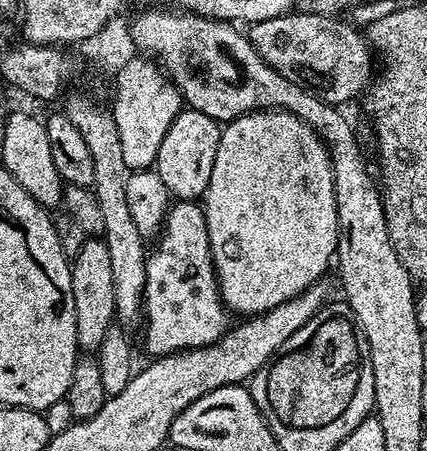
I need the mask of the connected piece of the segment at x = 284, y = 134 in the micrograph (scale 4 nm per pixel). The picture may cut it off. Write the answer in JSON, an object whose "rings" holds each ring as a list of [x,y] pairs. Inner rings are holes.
{"rings":[[[258,111],[258,112],[255,112],[255,113],[244,113],[244,115],[243,115],[243,116],[241,116],[241,117],[237,117],[237,118],[236,118],[236,119],[235,119],[235,120],[233,120],[233,121],[231,121],[231,122],[228,122],[228,124],[226,124],[226,125],[225,125],[225,126],[224,126],[224,128],[222,128],[222,130],[221,130],[221,138],[220,138],[220,139],[219,139],[219,151],[215,151],[215,168],[214,168],[214,169],[212,169],[212,171],[211,171],[211,183],[210,183],[210,184],[209,184],[209,186],[208,186],[208,187],[207,187],[207,191],[206,191],[206,192],[205,192],[205,195],[204,195],[204,198],[203,198],[203,208],[204,208],[204,210],[205,210],[205,222],[206,222],[206,223],[207,223],[207,235],[208,235],[208,236],[209,236],[209,242],[210,242],[210,243],[211,243],[211,255],[212,255],[212,256],[213,256],[213,270],[215,270],[215,272],[217,272],[217,288],[218,288],[218,290],[219,290],[219,292],[220,292],[220,295],[221,295],[221,299],[222,299],[222,301],[224,301],[224,303],[225,303],[225,307],[226,307],[226,310],[229,310],[229,311],[232,311],[232,312],[233,312],[233,313],[234,313],[234,314],[236,314],[236,313],[235,313],[235,312],[237,312],[237,313],[245,313],[245,314],[241,314],[241,315],[256,315],[256,314],[258,314],[258,313],[262,313],[262,312],[263,312],[263,311],[267,311],[267,310],[268,310],[268,309],[270,309],[270,308],[271,308],[271,307],[279,307],[279,303],[287,303],[287,299],[291,299],[291,298],[292,298],[292,297],[294,297],[294,296],[295,296],[295,295],[299,295],[299,294],[300,294],[300,293],[302,293],[302,292],[303,292],[303,290],[304,290],[304,289],[306,289],[306,288],[307,288],[307,287],[311,287],[311,286],[312,286],[312,285],[314,285],[314,283],[315,283],[315,282],[317,282],[317,281],[319,281],[319,280],[322,280],[322,278],[324,278],[324,277],[325,277],[325,276],[326,276],[326,275],[325,275],[325,274],[324,274],[324,273],[325,273],[325,272],[327,272],[327,271],[328,271],[328,269],[329,269],[329,272],[330,272],[330,269],[331,269],[331,262],[332,262],[332,261],[333,261],[333,260],[334,260],[334,257],[335,257],[335,254],[336,254],[336,252],[337,252],[337,204],[336,204],[336,203],[335,203],[335,183],[334,183],[334,182],[333,182],[333,159],[332,159],[332,156],[331,156],[331,153],[330,153],[330,150],[329,150],[329,149],[328,149],[328,148],[327,148],[327,145],[326,145],[326,142],[325,142],[325,141],[324,141],[324,140],[322,140],[322,138],[321,138],[321,137],[320,137],[320,136],[319,136],[319,134],[318,134],[318,133],[317,133],[317,132],[315,132],[315,130],[314,130],[314,129],[312,129],[312,128],[311,128],[311,127],[310,127],[310,125],[308,125],[308,124],[307,124],[307,123],[303,123],[303,122],[302,122],[302,121],[301,121],[301,120],[300,120],[300,119],[299,119],[299,118],[298,118],[298,117],[296,117],[296,116],[295,116],[295,115],[291,115],[291,114],[290,114],[290,113],[282,113],[282,112],[280,112],[280,111]]]}

